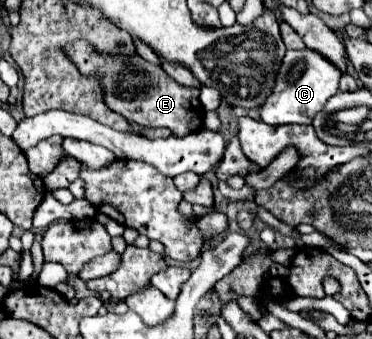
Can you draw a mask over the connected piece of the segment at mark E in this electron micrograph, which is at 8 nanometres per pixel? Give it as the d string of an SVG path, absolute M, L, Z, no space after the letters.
M85 39L63 45L63 53L77 63L77 69L87 77L97 77L105 93L105 105L123 115L129 123L147 127L167 127L175 137L185 137L199 131L203 125L203 107L199 103L199 89L177 85L159 65L147 63L143 57L117 57L113 53L101 53Z

